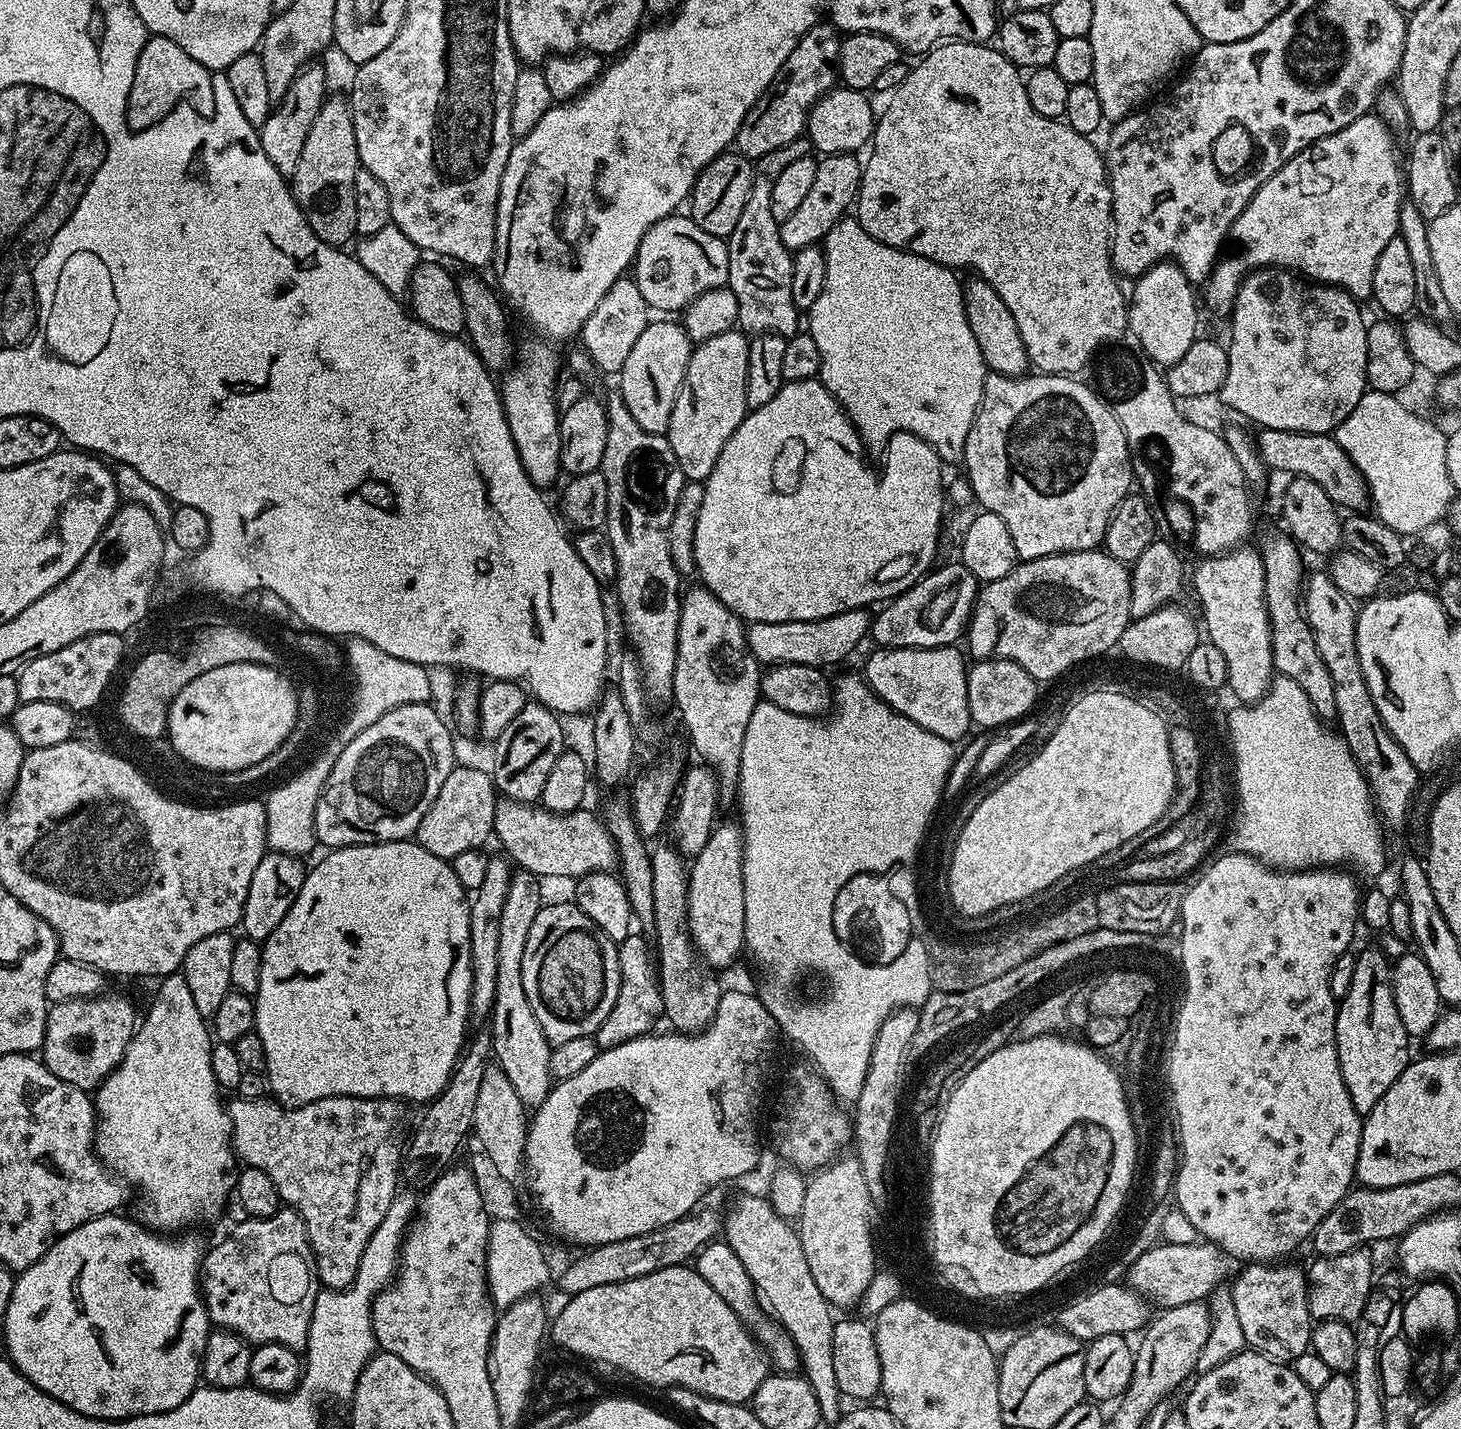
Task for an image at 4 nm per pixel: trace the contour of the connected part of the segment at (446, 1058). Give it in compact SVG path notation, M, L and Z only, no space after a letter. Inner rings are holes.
M412 838L407 840L381 840L375 844L349 844L347 848L333 848L324 855L328 856L322 857L317 862L316 868L309 867L307 869L304 881L302 882L302 890L298 890L298 898L294 898L294 906L290 906L290 910L286 910L286 918L282 918L282 922L278 922L278 930L274 930L274 934L270 934L270 938L262 941L262 947L260 949L260 953L262 954L262 971L258 973L258 990L254 997L254 1003L256 1005L256 1027L254 1030L262 1042L262 1050L264 1051L264 1072L266 1073L267 1091L271 1093L276 1103L284 1105L285 1108L306 1106L310 1102L318 1102L322 1098L330 1098L331 1096L357 1096L358 1098L374 1098L375 1100L391 1098L401 1102L413 1100L414 1103L421 1104L421 1106L427 1105L429 1102L435 1100L447 1086L465 1050L466 1037L470 1032L468 1007L470 1006L472 971L470 970L469 893L465 892L462 882L458 882L458 878L454 874L454 870L449 861L430 854L430 850L426 850Z

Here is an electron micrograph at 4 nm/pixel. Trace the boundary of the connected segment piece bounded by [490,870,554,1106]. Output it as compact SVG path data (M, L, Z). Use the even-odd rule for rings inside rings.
M513 871L510 890L506 890L506 906L502 906L502 922L498 922L498 982L490 1015L492 1056L506 1078L510 1078L514 1094L522 1098L525 1106L541 1104L554 1087L550 1070L553 1045L549 1044L546 1034L542 1034L542 1026L538 1026L538 1018L534 1018L534 1009L522 986L522 954L526 954L526 938L530 938L530 926L534 926L534 918L542 906L540 884L531 872Z

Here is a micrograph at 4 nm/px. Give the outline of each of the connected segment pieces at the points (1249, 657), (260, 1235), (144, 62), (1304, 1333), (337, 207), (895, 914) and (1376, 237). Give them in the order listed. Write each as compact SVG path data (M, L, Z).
M1237 546L1231 552L1222 552L1218 556L1201 559L1196 573L1191 573L1190 584L1196 587L1196 596L1200 599L1200 612L1204 615L1202 628L1208 631L1207 639L1226 658L1227 691L1237 696L1241 705L1255 704L1267 692L1274 679L1272 666L1272 627L1266 610L1264 598L1264 563L1255 547Z
M287 1206L281 1207L280 1211L272 1216L267 1216L261 1220L255 1218L241 1219L241 1224L225 1238L221 1244L216 1244L212 1249L203 1253L200 1262L200 1287L204 1297L204 1304L208 1307L208 1318L212 1321L217 1329L225 1332L233 1332L255 1346L257 1344L281 1344L290 1350L303 1353L308 1347L308 1335L310 1334L310 1322L314 1314L314 1302L318 1291L318 1281L316 1279L316 1263L312 1260L312 1247L306 1234L306 1226L302 1218L293 1208Z
M151 35L138 56L134 82L127 96L127 112L124 118L129 131L141 132L157 124L162 118L168 116L184 97L190 98L189 105L200 116L212 117L216 113L212 77L211 69L190 58L190 54L182 50L182 46L178 46L170 38Z
M1252 1262L1236 1276L1232 1284L1232 1305L1230 1311L1236 1316L1238 1325L1245 1335L1247 1347L1260 1352L1271 1360L1291 1362L1298 1354L1309 1351L1312 1342L1314 1321L1308 1309L1308 1278L1303 1267L1295 1268L1292 1262Z
M329 95L318 110L318 118L314 118L314 126L310 126L310 134L306 134L302 158L298 158L298 170L294 170L290 177L292 196L298 202L310 230L314 230L322 242L344 246L348 239L356 236L358 217L354 206L354 174L360 167L349 101L345 97L343 100L340 96Z
M863 872L852 879L848 879L835 895L834 906L832 907L832 921L834 930L839 936L841 943L850 947L856 955L874 965L889 965L906 950L906 946L912 943L914 938L911 924L911 916L906 905L898 900L892 893L886 876L881 873Z
M1369 114L1362 118L1354 118L1354 122L1350 122L1350 126L1342 126L1342 130L1338 130L1321 140L1315 140L1309 148L1303 148L1298 154L1294 154L1294 158L1285 160L1284 165L1269 180L1262 182L1262 186L1254 194L1254 198L1250 198L1246 210L1242 210L1242 214L1238 214L1234 226L1228 231L1226 251L1216 261L1216 267L1212 269L1212 273L1202 288L1203 299L1204 296L1208 299L1209 306L1216 312L1227 313L1235 302L1236 292L1239 290L1240 284L1249 273L1257 269L1291 270L1317 285L1332 285L1335 288L1342 288L1349 295L1355 297L1357 301L1364 302L1364 299L1367 301L1371 297L1374 286L1374 266L1378 266L1378 254L1382 254L1386 245L1398 235L1400 231L1400 205L1406 200L1406 176L1402 171L1401 153L1400 156L1396 153L1395 139L1397 140L1397 137L1392 129L1386 126L1386 122L1382 122L1375 114Z

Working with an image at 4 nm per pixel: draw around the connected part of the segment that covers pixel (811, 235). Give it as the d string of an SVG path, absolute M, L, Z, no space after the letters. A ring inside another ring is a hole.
M839 152L833 156L825 155L817 163L814 183L802 198L802 206L790 214L790 218L780 221L780 237L788 248L795 254L802 248L811 248L823 241L826 233L834 227L845 215L844 212L853 207L854 201L860 190L861 161L850 152Z

